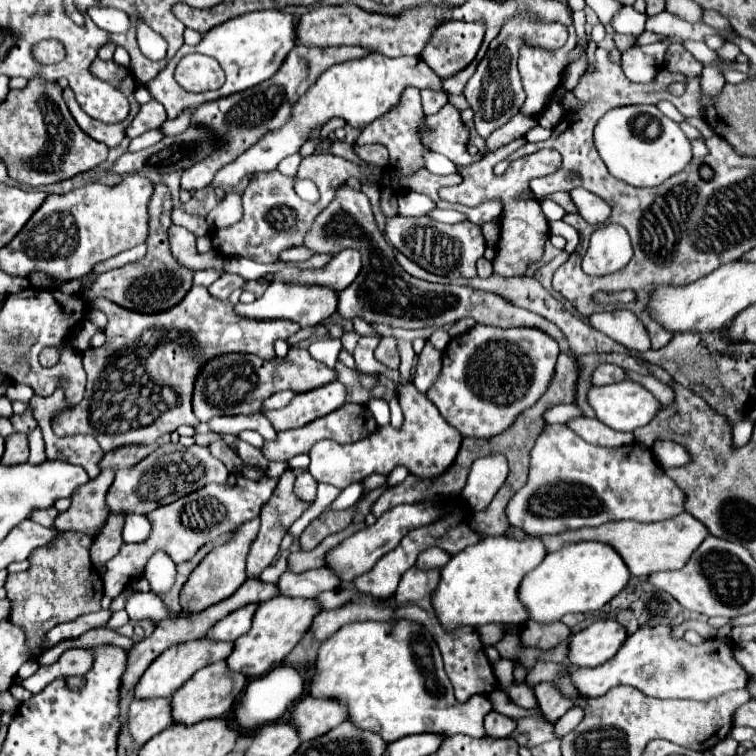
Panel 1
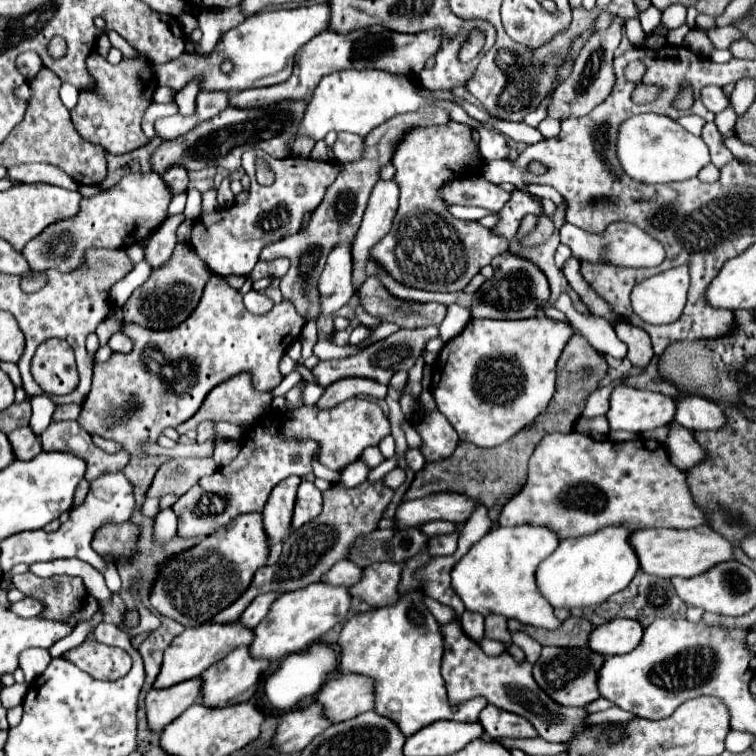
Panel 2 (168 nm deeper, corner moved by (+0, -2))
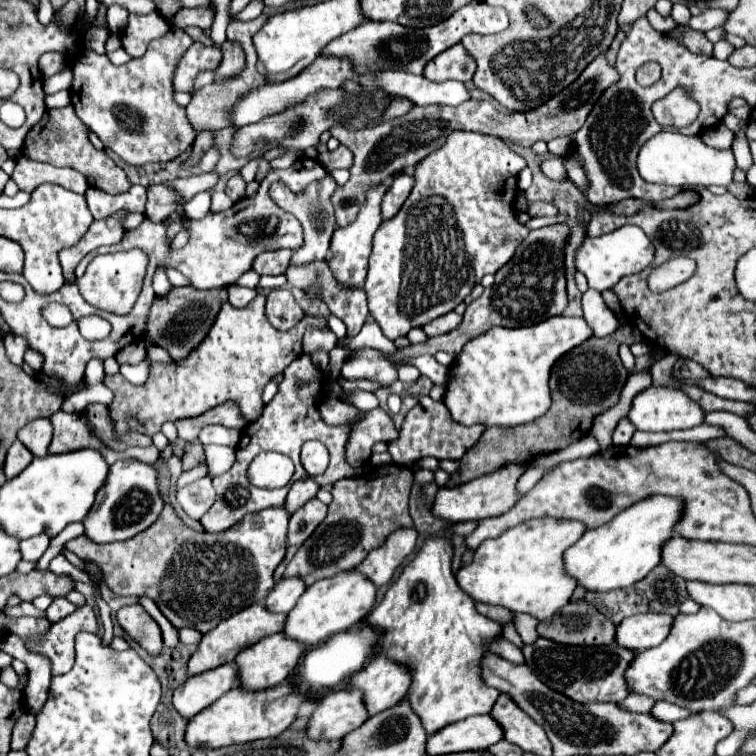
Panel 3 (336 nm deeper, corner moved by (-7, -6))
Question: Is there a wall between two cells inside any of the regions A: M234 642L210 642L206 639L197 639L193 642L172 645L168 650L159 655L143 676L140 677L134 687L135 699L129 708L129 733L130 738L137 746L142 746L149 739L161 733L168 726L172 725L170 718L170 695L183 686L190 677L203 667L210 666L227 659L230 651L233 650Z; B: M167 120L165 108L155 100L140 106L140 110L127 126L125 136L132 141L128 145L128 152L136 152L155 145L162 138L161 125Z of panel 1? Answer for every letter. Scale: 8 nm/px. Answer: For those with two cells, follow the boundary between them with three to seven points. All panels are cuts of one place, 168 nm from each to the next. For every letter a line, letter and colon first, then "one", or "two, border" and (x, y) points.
A: two, border (135, 698), (152, 699), (169, 698)
B: two, border (159, 128), (146, 130), (132, 139)

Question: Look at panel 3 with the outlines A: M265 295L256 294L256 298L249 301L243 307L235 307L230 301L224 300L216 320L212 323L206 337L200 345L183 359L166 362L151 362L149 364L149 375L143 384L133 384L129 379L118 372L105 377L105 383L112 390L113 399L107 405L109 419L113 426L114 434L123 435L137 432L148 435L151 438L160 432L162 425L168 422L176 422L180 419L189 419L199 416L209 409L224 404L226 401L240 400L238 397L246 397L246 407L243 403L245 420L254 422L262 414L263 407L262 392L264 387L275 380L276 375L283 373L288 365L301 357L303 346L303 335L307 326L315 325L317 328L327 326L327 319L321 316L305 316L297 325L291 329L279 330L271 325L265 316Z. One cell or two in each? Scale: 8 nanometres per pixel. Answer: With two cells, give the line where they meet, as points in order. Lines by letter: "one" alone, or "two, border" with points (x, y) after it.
A: one

